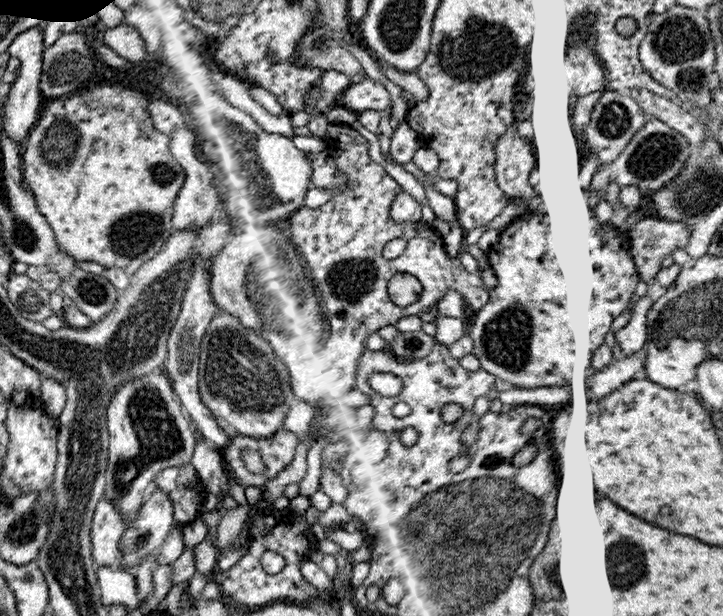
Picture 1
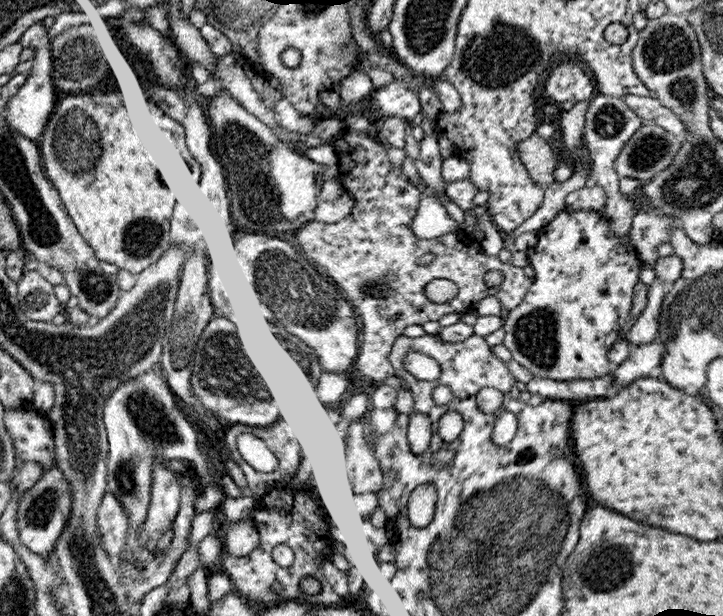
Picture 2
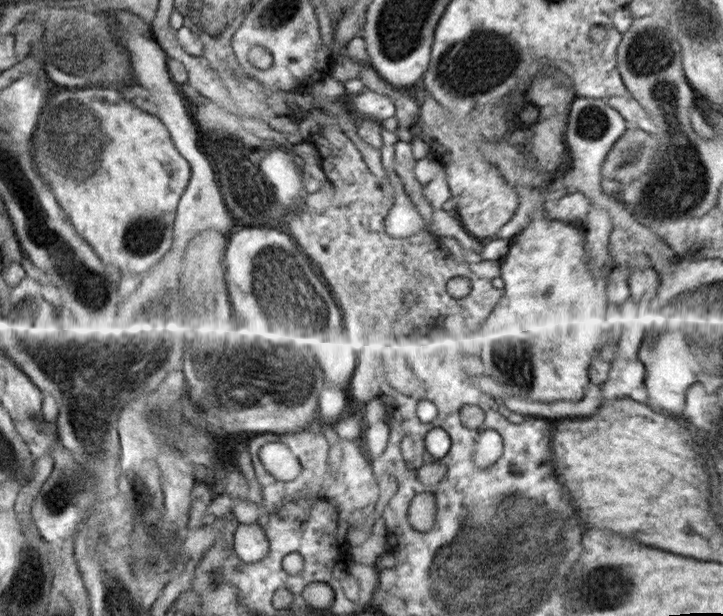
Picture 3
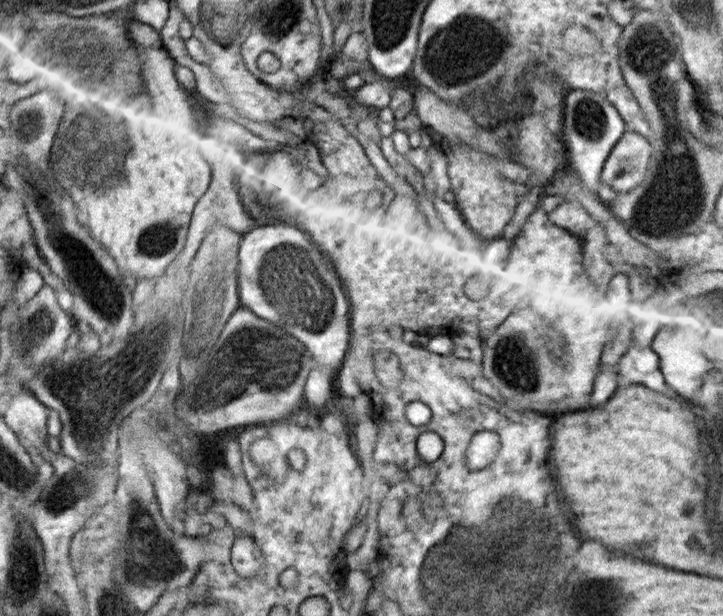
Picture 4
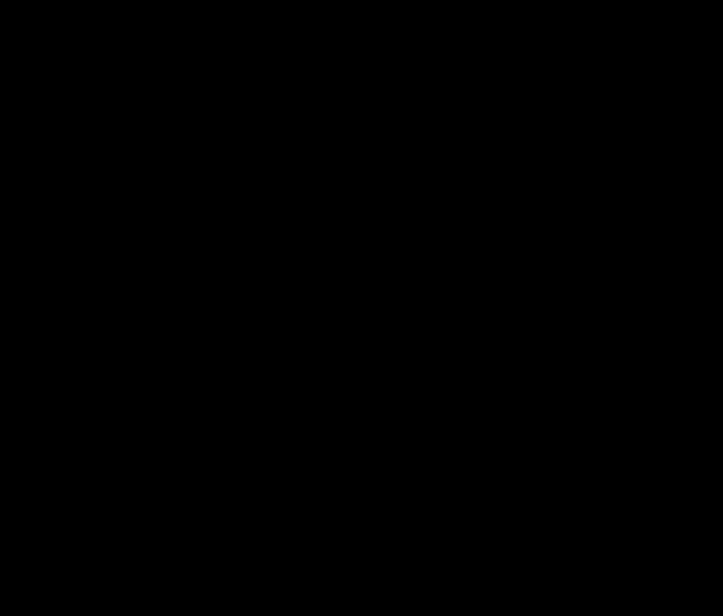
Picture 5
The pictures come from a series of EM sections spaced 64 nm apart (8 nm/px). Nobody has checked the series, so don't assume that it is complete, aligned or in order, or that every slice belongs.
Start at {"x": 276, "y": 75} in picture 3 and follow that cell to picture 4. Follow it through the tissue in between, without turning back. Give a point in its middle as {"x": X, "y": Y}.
{"x": 278, "y": 27}

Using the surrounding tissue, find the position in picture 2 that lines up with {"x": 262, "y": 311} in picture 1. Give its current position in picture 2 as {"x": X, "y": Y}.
{"x": 276, "y": 303}

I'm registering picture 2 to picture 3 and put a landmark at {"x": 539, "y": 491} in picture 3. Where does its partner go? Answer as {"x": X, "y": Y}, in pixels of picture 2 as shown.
{"x": 544, "y": 476}

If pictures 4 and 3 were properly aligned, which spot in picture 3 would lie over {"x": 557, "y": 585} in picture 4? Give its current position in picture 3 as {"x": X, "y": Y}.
{"x": 559, "y": 578}

